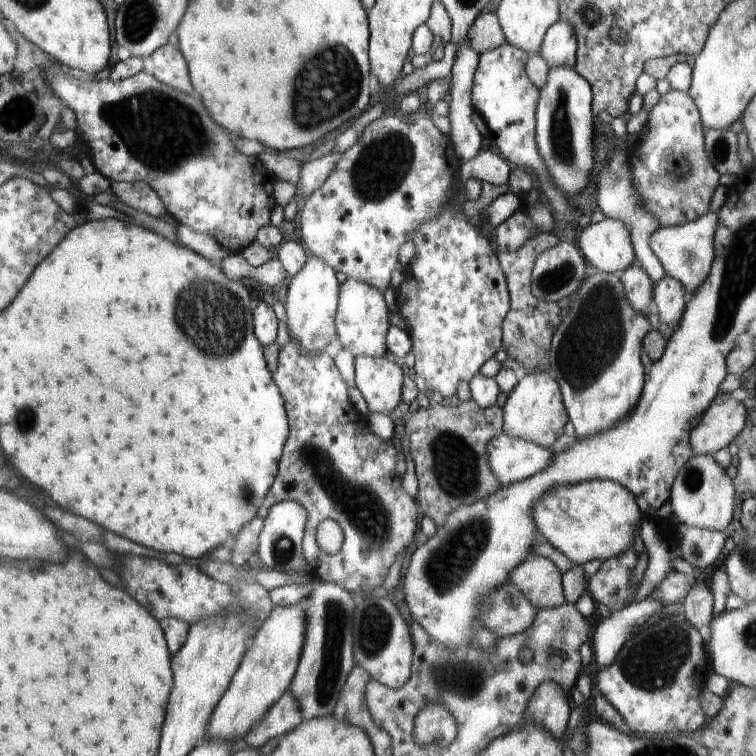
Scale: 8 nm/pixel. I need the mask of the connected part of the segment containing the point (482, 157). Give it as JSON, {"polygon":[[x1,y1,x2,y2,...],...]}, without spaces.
{"polygon":[[483,150,461,165,458,178,464,184,468,179,478,179,494,186,507,184,510,164,490,150]]}

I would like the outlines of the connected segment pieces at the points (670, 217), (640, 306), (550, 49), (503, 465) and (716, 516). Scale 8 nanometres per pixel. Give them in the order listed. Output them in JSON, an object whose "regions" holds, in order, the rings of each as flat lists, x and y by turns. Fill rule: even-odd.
{"regions":[[[670,89,651,108,647,123,638,133,637,144,626,156,631,181,644,208,657,217,660,227,680,226,708,213,719,174,705,151,705,128,688,94]],[[637,263,630,265,622,274,621,281,628,302,635,311,644,313,653,297,653,282,648,273]],[[560,19,544,35,539,56,544,58,546,66,573,67,576,64,577,38,571,23]],[[502,432,487,444,487,457,491,473,502,485,511,485,543,471,551,463,555,449,546,449,532,441,514,438]],[[693,454,676,475,671,486,669,501,672,503,674,518,689,527,723,532,733,519,736,491,733,480,726,469,711,455]]]}

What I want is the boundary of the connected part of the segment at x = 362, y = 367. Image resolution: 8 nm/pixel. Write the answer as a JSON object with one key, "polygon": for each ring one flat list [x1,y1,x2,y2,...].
{"polygon":[[354,357,355,388,361,392,365,414,378,413,392,417,402,402,401,390,407,370,384,357]]}

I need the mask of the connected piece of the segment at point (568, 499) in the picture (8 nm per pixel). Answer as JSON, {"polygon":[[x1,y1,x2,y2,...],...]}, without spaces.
{"polygon":[[591,480,558,486,535,503,533,519,540,533,575,565,620,556,633,546,634,534,645,518,636,497,611,480]]}

